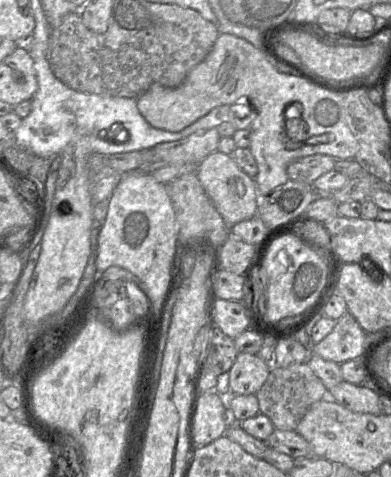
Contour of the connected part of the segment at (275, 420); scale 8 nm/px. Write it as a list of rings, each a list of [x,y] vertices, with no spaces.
[[[306,362],[288,367],[271,367],[266,381],[255,394],[259,404],[259,413],[267,416],[275,429],[295,431],[310,406],[328,397],[328,390]]]

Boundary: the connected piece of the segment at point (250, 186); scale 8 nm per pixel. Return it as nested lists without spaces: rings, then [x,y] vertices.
[[[219,151],[209,154],[197,165],[196,175],[226,224],[233,226],[238,222],[256,216],[258,190],[255,180],[249,177],[229,155]]]

